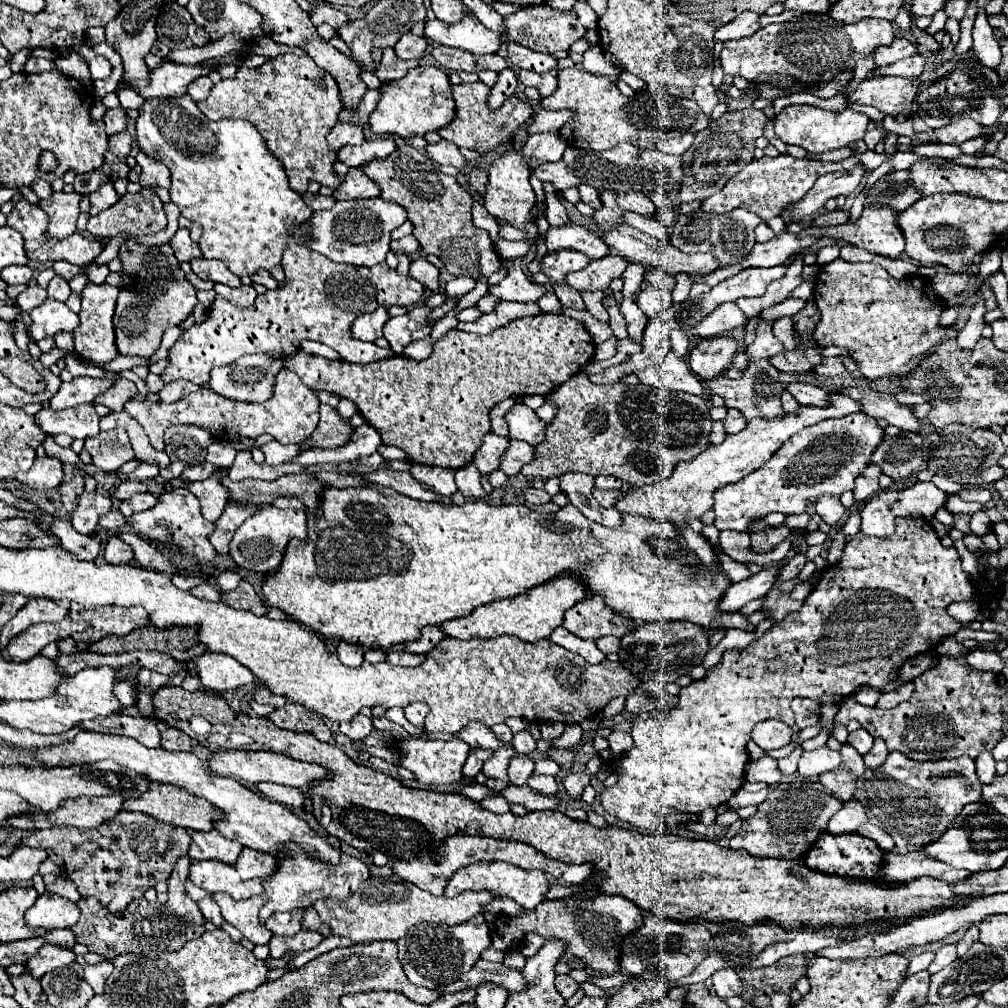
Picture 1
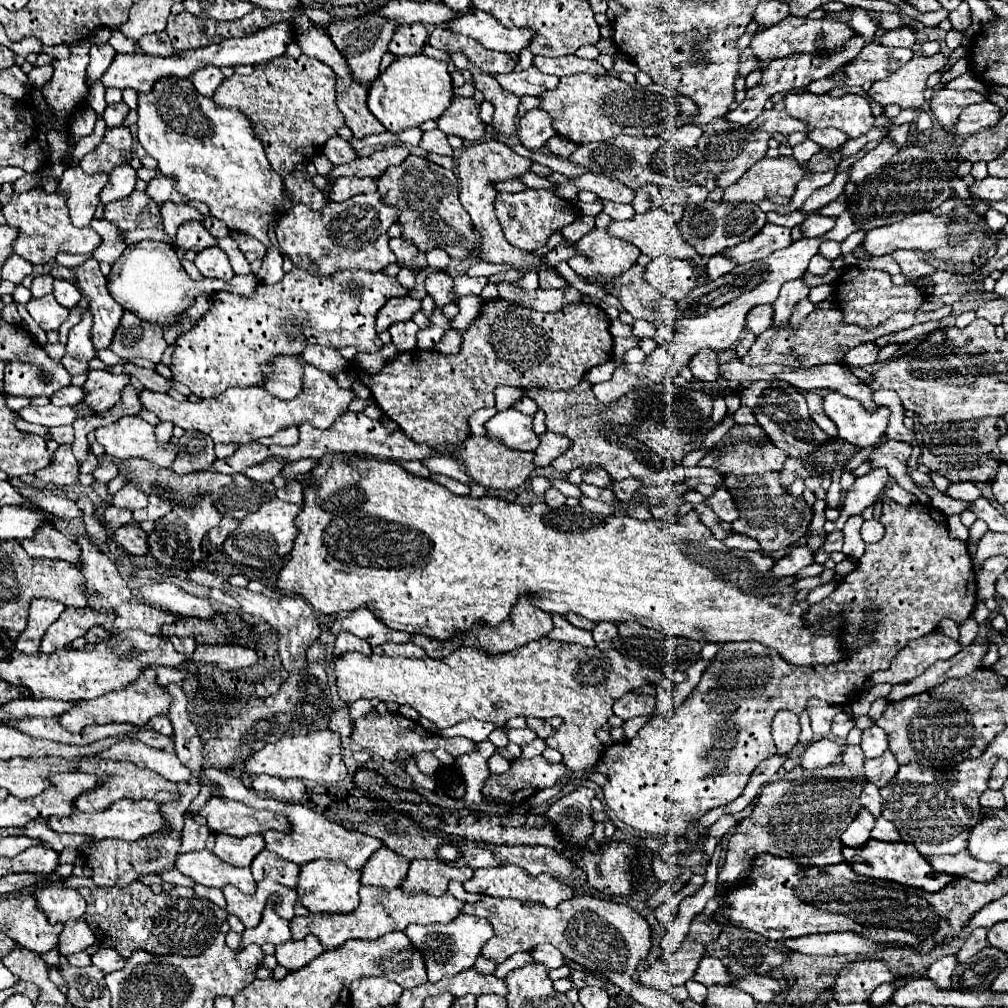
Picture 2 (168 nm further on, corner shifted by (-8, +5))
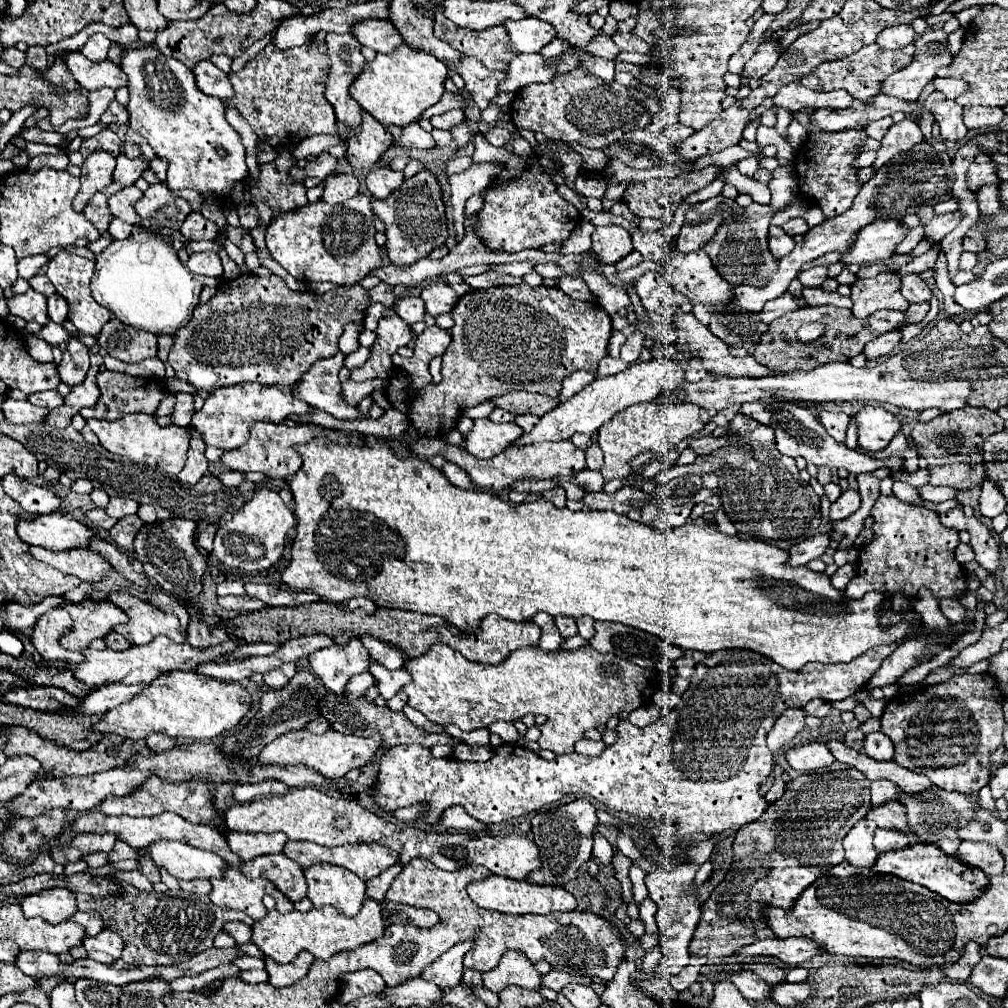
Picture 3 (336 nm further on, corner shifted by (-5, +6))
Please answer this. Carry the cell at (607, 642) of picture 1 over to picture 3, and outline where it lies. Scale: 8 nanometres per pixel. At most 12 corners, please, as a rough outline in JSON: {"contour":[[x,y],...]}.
{"contour":[[576,617],[578,635],[590,639],[594,635],[592,617]]}

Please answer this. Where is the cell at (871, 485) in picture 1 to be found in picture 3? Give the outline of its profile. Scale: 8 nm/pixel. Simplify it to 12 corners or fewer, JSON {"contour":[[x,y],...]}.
{"contour":[[848,489],[830,505],[830,519],[842,521],[860,507],[860,493]]}

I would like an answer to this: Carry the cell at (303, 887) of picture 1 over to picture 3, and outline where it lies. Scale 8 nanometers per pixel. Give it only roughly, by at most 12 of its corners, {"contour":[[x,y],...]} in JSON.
{"contour":[[336,865],[304,871],[314,907],[354,917],[366,883]]}

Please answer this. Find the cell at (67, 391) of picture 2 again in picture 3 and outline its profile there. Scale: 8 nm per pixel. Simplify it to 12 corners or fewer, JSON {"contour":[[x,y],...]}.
{"contour":[[42,391],[28,395],[28,401],[38,407],[56,409],[62,405],[58,391]]}

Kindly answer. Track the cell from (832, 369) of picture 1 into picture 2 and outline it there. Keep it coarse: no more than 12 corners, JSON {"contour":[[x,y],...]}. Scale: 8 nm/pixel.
{"contour":[[859,344],[845,354],[845,364],[867,366],[877,360],[877,344]]}

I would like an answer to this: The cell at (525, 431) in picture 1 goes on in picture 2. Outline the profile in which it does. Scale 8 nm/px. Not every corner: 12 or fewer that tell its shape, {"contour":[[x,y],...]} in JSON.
{"contour":[[515,408],[497,412],[487,434],[515,450],[537,450],[533,416]]}

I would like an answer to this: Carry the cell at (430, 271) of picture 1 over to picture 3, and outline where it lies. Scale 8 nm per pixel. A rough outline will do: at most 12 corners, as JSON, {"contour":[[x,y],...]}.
{"contour":[[444,281],[422,289],[426,313],[438,317],[458,303],[458,295]]}

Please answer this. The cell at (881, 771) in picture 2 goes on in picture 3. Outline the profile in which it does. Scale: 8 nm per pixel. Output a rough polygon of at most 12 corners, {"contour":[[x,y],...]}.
{"contour":[[886,779],[872,781],[872,803],[892,801],[900,787]]}

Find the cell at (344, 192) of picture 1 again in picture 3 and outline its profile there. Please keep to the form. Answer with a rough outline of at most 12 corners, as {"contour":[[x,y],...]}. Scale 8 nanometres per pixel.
{"contour":[[328,175],[322,201],[336,205],[358,193],[354,175]]}

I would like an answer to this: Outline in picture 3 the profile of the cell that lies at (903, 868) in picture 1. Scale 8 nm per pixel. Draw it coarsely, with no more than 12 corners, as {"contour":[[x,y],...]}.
{"contour":[[962,841],[958,859],[988,877],[1004,871],[1004,857],[988,843]]}

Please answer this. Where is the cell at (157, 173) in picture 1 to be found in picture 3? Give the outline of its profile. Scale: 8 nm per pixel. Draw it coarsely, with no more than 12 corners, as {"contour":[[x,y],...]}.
{"contour":[[164,183],[134,203],[140,227],[170,237],[192,213]]}

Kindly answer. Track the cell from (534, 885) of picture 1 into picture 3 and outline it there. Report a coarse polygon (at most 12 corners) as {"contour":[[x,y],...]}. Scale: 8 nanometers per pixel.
{"contour":[[498,875],[468,885],[474,903],[504,913],[574,911],[564,887]]}

